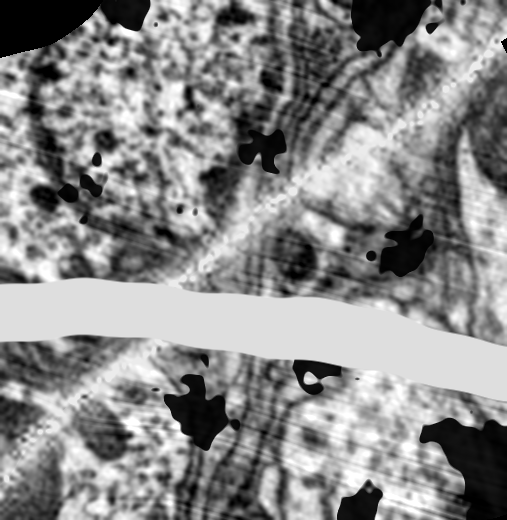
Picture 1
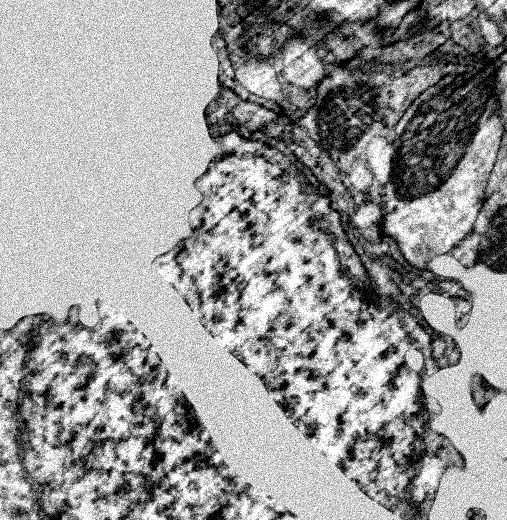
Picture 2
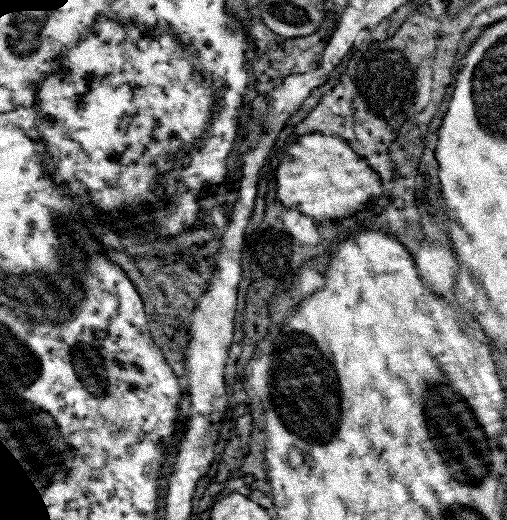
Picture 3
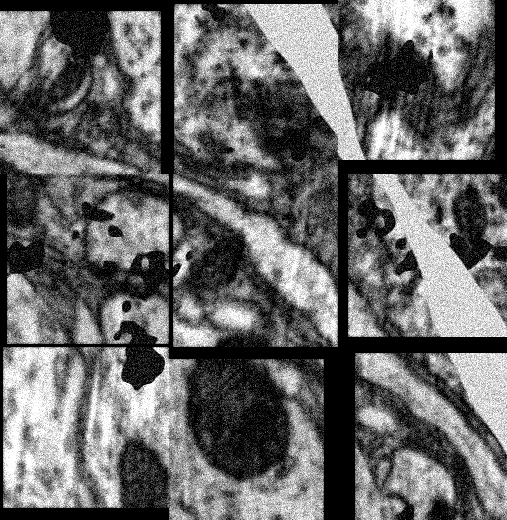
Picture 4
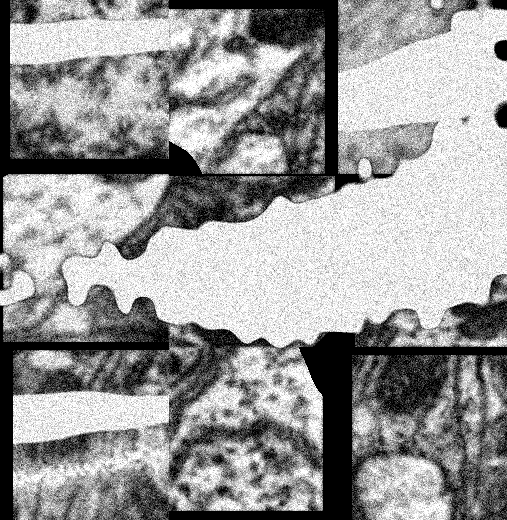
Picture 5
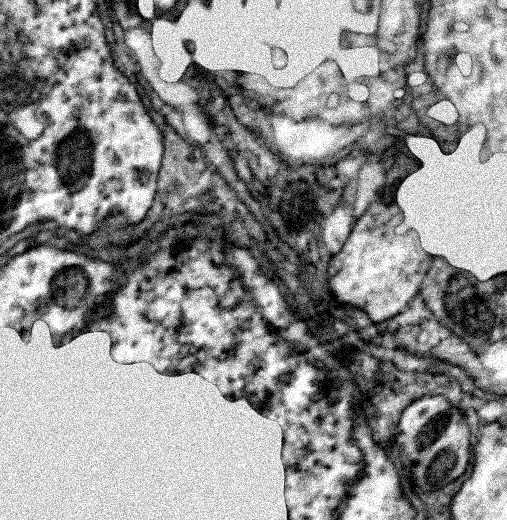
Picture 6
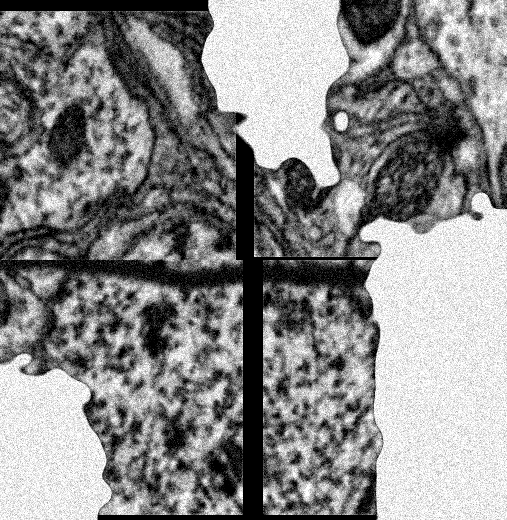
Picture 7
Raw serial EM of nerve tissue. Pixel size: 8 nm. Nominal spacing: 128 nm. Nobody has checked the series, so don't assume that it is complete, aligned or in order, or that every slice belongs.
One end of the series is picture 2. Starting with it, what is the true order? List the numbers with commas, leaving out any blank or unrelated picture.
2, 7, 6, 1, 5, 3, 4

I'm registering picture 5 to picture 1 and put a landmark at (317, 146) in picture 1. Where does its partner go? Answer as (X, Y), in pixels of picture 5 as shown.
(439, 511)

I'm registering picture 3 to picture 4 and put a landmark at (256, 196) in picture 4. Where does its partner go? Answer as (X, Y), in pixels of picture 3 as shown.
(203, 208)

